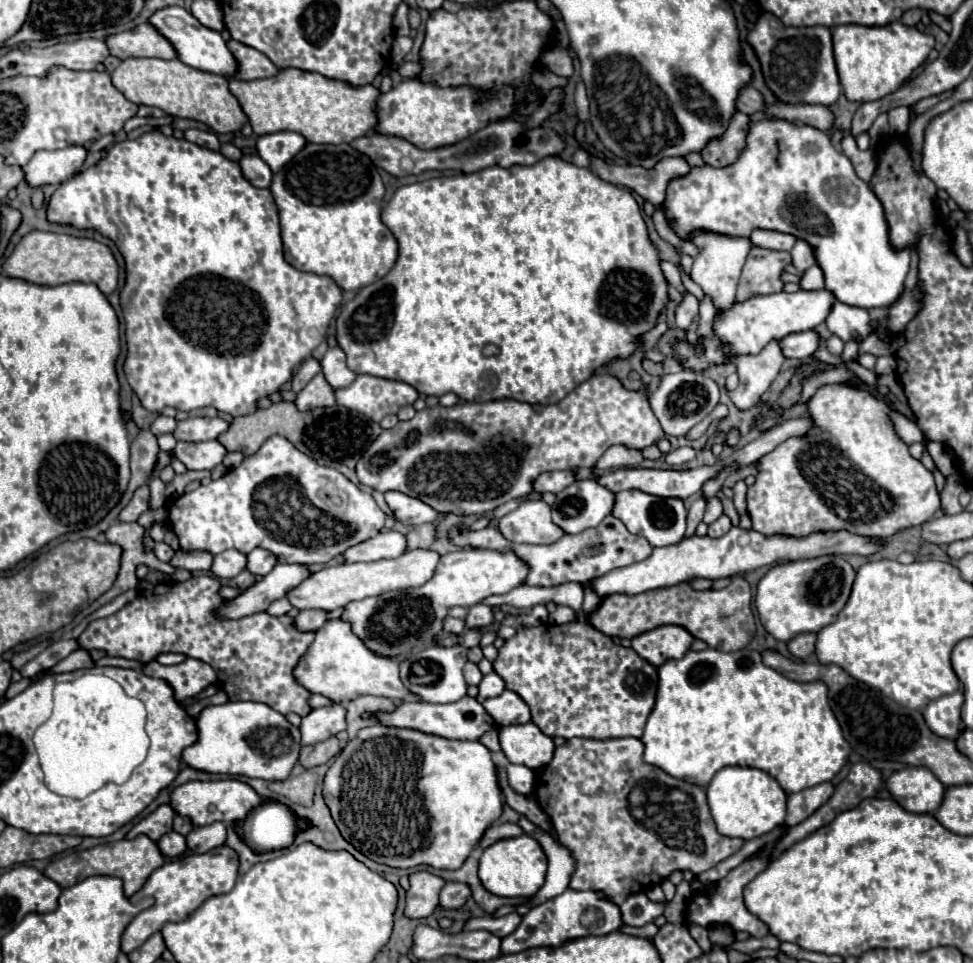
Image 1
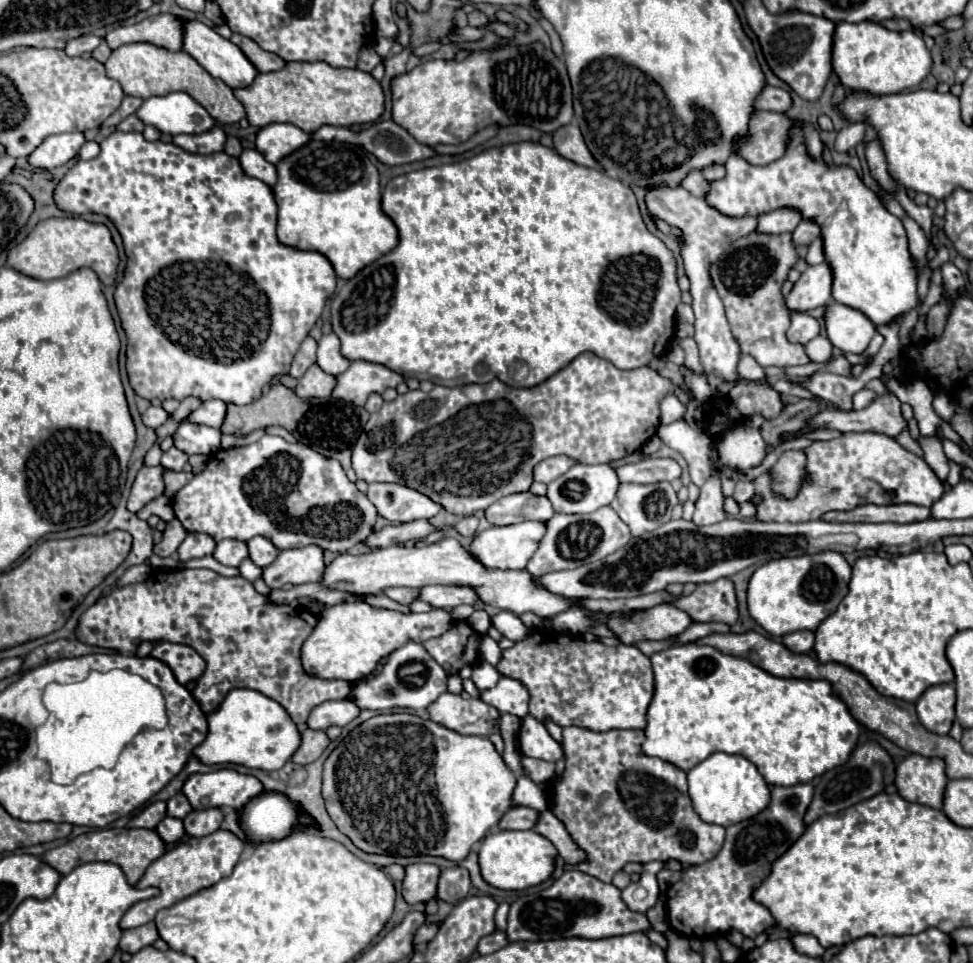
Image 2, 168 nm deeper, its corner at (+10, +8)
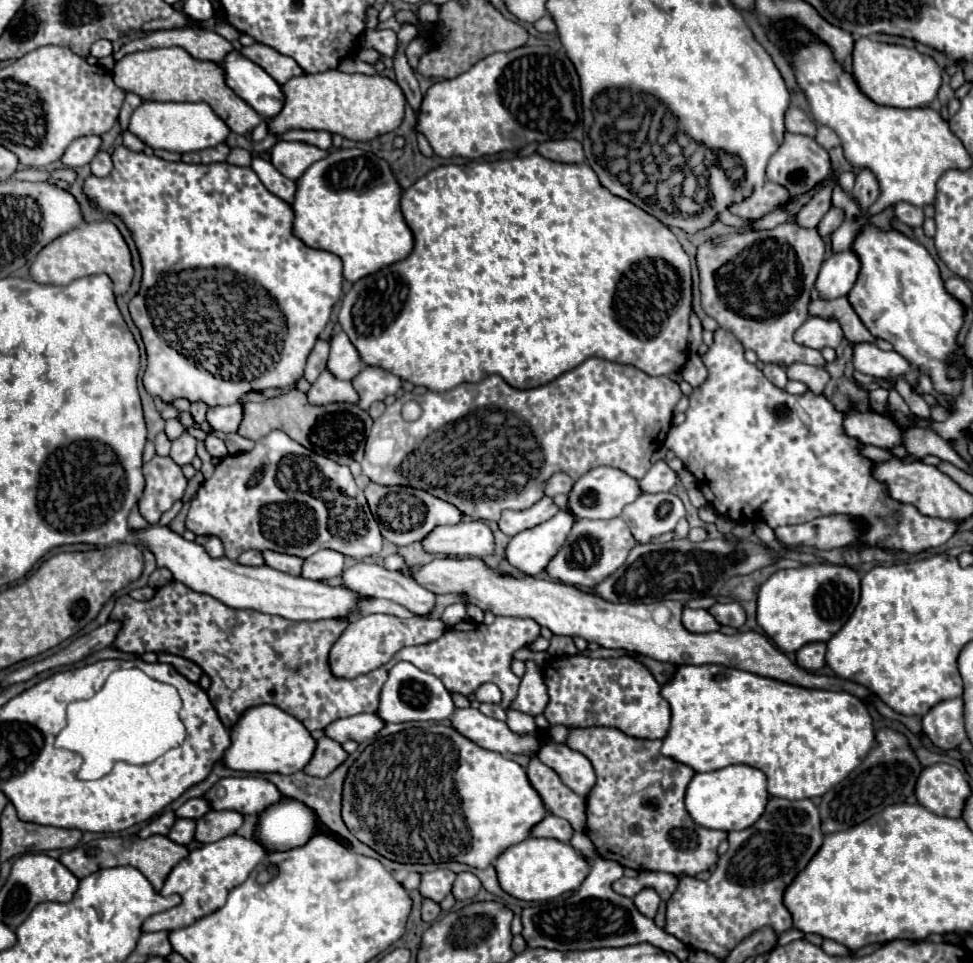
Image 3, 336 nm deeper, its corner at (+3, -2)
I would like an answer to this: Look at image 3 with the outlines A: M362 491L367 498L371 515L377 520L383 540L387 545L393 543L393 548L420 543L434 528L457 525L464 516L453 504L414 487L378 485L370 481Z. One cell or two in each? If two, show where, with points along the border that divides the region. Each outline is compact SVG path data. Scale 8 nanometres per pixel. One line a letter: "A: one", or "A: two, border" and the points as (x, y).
A: one

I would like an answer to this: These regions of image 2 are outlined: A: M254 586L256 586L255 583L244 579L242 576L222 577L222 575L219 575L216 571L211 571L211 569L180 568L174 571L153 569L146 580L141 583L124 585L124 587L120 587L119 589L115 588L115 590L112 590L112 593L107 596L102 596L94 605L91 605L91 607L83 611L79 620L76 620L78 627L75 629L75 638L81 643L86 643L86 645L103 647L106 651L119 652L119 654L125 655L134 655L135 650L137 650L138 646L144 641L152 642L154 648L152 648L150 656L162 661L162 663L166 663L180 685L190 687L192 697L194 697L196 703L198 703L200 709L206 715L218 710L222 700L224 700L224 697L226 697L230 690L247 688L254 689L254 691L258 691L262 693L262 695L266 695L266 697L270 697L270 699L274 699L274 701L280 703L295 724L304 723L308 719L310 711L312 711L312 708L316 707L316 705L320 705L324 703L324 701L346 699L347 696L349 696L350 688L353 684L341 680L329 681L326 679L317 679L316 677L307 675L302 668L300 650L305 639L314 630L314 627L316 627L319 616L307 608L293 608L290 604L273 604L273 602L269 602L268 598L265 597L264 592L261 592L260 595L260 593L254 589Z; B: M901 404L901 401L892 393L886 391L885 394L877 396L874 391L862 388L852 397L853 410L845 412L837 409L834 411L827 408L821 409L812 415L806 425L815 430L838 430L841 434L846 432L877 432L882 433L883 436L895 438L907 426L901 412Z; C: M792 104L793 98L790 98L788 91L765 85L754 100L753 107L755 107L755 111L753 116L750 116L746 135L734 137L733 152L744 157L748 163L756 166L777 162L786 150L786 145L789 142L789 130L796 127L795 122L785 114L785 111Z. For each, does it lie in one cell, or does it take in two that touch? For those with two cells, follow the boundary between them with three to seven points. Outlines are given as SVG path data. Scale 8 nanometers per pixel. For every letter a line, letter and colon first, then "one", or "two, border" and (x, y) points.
A: two, border (154, 644), (162, 641), (187, 644), (204, 661), (205, 668), (203, 672), (189, 686)
B: two, border (877, 396), (868, 405), (861, 409), (853, 410)
C: two, border (755, 110), (763, 109), (784, 113)

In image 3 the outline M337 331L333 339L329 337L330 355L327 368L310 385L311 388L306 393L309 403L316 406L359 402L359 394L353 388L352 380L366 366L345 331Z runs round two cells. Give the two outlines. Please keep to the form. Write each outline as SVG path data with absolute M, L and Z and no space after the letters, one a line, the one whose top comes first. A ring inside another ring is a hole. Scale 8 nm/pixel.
M342 329L337 331L333 339L329 337L330 355L326 370L329 370L337 379L353 380L366 366L345 331Z
M323 370L306 393L309 403L327 406L331 403L358 404L359 394L353 388L352 380L337 379L329 370Z

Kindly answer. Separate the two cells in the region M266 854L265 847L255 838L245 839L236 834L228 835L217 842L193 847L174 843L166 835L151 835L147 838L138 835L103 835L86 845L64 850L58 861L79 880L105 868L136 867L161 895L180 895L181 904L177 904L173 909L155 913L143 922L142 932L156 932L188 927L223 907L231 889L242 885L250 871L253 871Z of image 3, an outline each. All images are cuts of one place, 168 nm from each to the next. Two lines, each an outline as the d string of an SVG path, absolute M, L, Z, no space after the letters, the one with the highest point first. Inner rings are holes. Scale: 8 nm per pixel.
M239 835L227 837L213 843L195 845L180 863L177 863L160 891L161 895L180 895L181 904L173 909L155 913L143 922L142 932L175 930L188 927L225 905L231 889L242 885L258 865L266 857L266 849L255 838L245 839Z
M103 835L86 845L75 846L73 849L64 850L58 861L61 861L79 880L96 873L97 870L105 868L119 866L136 867L136 869L139 869L147 877L149 883L153 885L153 889L160 892L173 867L177 863L180 863L182 859L185 859L189 855L190 850L191 847L174 843L166 835L151 835L151 837L147 838L138 837L138 835L129 835L129 837Z

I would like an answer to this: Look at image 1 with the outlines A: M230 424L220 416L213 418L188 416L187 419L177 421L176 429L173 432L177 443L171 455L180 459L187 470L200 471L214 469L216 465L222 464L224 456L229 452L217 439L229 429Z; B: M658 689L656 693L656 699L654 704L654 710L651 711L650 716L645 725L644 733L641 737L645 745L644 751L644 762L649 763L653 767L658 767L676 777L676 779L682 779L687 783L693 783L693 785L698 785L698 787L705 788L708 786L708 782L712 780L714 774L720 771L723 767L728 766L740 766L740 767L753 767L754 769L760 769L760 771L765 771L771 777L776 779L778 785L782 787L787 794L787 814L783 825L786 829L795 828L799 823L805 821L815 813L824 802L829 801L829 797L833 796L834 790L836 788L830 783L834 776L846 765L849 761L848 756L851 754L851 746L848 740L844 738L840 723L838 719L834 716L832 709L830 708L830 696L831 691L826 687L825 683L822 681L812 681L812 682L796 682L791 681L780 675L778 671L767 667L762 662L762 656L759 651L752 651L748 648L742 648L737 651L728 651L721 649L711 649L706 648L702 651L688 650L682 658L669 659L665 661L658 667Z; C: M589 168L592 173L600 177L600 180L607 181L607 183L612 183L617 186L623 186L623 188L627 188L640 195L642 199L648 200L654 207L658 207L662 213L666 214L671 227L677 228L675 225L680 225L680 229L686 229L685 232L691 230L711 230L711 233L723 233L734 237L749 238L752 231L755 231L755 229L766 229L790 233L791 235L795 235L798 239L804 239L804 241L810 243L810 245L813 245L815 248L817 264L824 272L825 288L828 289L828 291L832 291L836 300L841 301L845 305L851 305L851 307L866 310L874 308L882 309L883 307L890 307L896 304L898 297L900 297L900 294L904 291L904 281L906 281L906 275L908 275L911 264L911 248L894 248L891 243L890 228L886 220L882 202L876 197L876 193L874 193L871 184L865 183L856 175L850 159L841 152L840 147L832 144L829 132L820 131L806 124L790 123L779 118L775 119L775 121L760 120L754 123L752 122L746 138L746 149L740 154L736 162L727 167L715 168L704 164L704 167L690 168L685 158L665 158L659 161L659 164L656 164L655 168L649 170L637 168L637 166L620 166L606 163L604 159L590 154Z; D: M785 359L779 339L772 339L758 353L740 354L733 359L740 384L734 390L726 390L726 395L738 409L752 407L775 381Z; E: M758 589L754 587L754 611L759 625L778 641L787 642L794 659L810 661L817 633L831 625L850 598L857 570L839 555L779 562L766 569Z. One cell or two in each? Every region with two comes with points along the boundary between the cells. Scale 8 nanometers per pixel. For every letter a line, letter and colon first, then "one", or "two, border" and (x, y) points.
A: two, border (216, 440), (196, 441), (177, 441)
B: two, border (829, 782), (814, 784), (798, 792), (787, 794)
C: two, border (691, 168), (686, 175), (673, 179), (666, 187), (666, 213)
D: one
E: two, border (816, 633), (802, 632), (786, 641)

